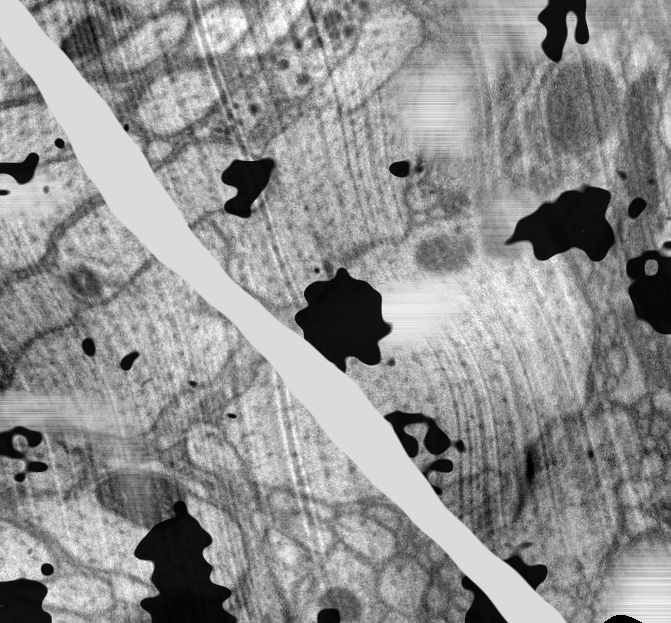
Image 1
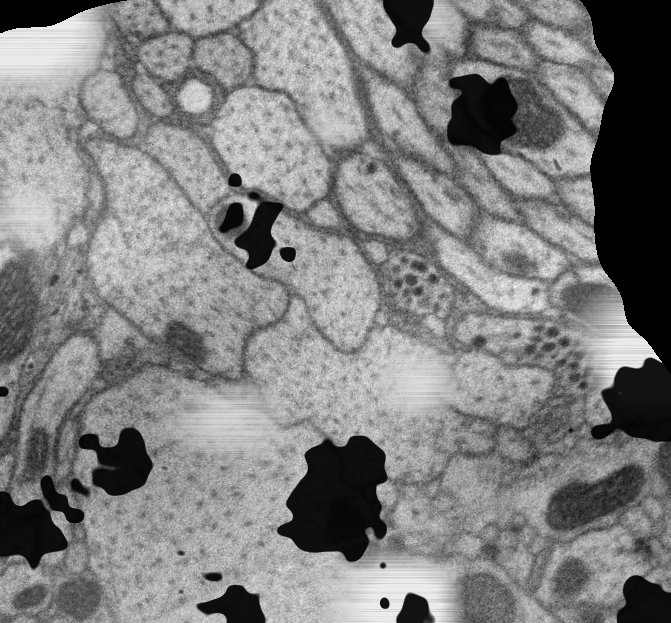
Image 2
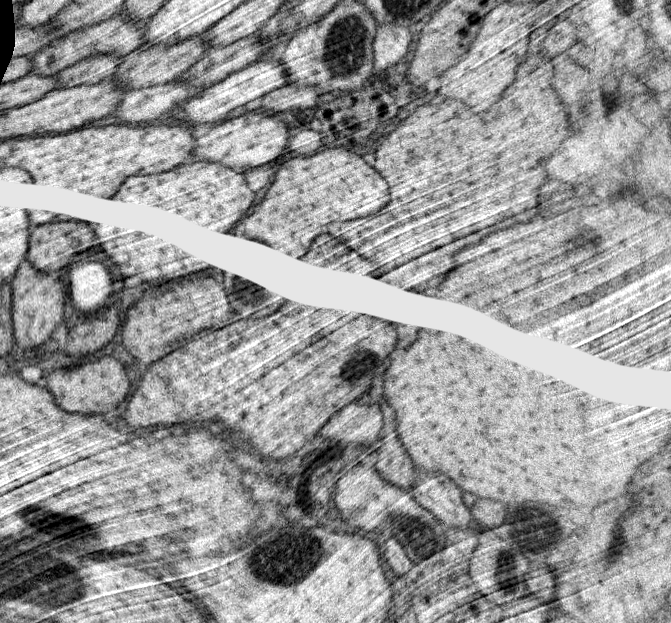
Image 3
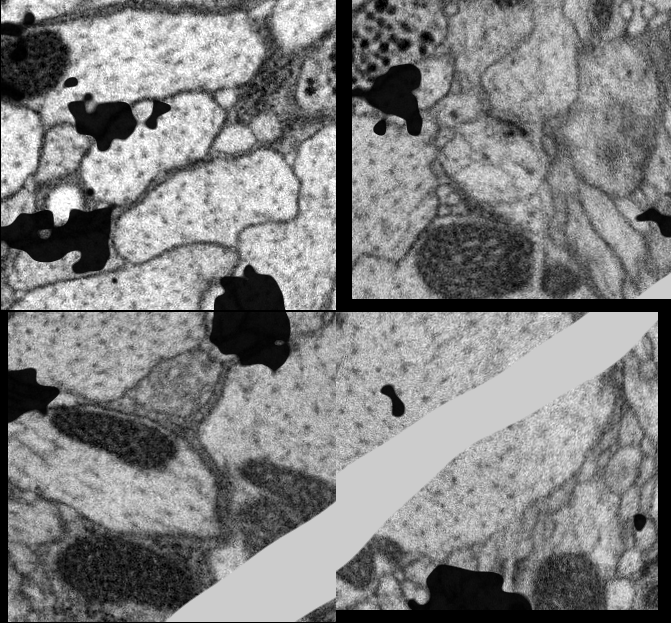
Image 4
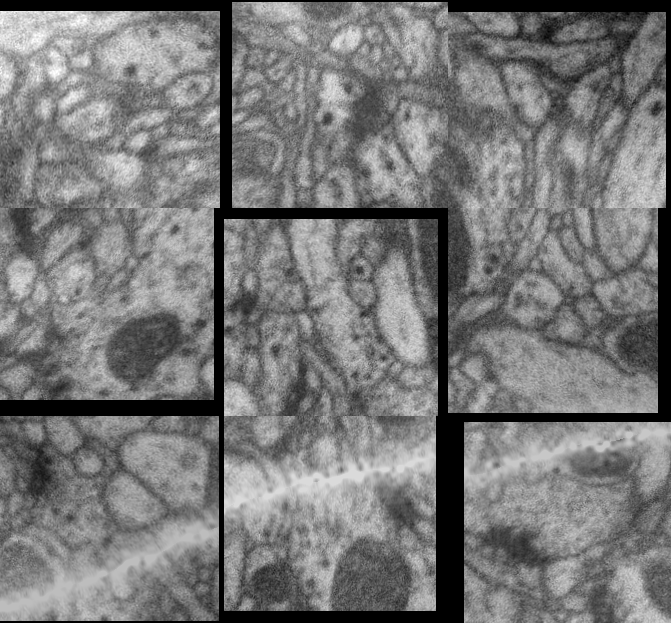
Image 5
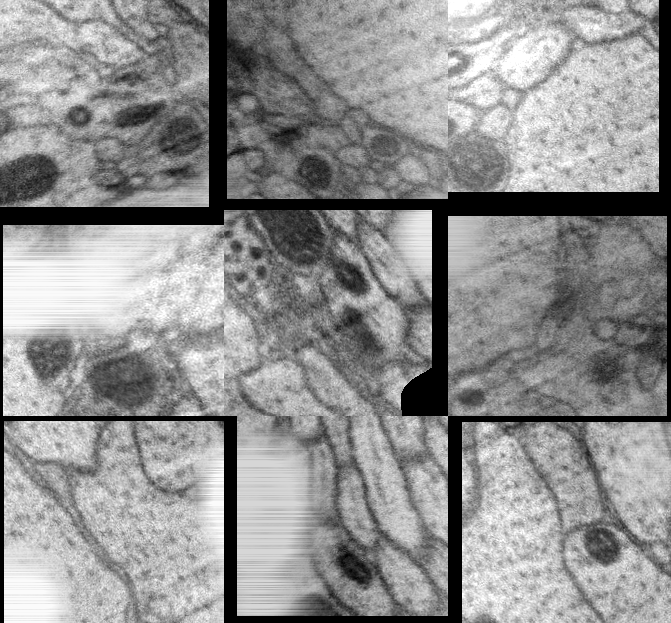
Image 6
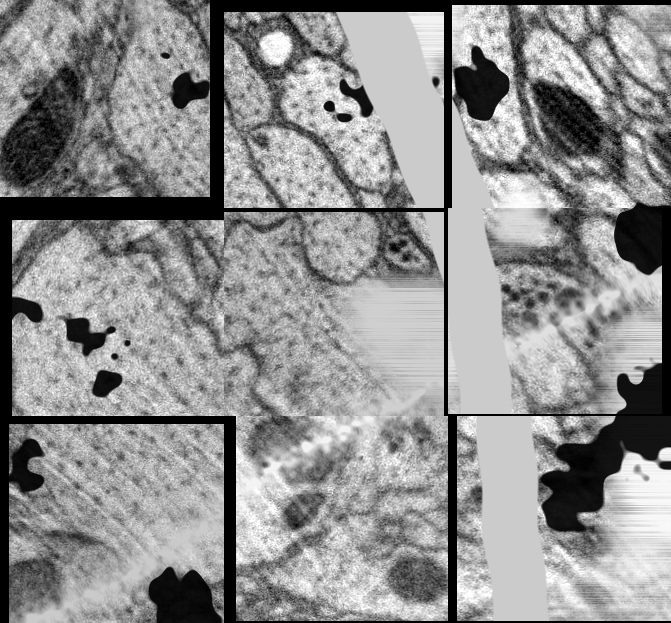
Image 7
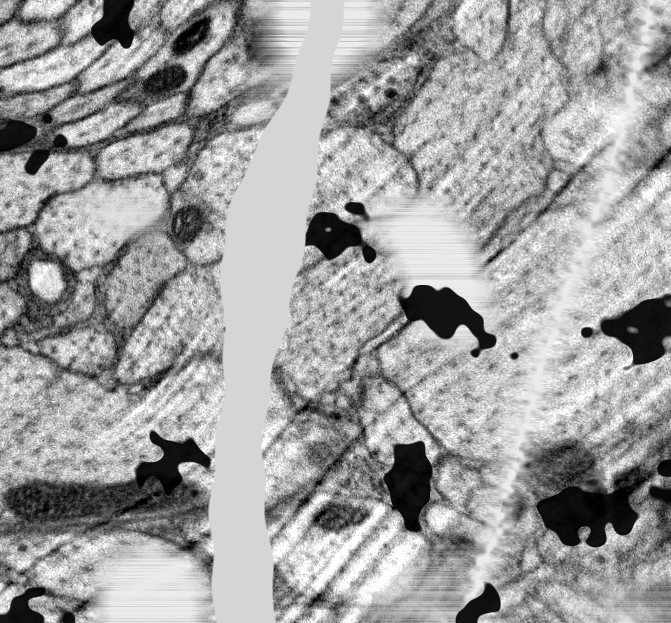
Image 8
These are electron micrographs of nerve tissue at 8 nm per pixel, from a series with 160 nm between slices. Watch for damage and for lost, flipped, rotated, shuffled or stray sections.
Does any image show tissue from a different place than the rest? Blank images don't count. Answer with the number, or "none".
5

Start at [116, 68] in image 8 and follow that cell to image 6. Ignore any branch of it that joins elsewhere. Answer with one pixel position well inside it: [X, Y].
[350, 500]

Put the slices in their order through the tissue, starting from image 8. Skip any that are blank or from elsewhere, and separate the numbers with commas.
8, 6, 3, 2, 1, 7, 4

